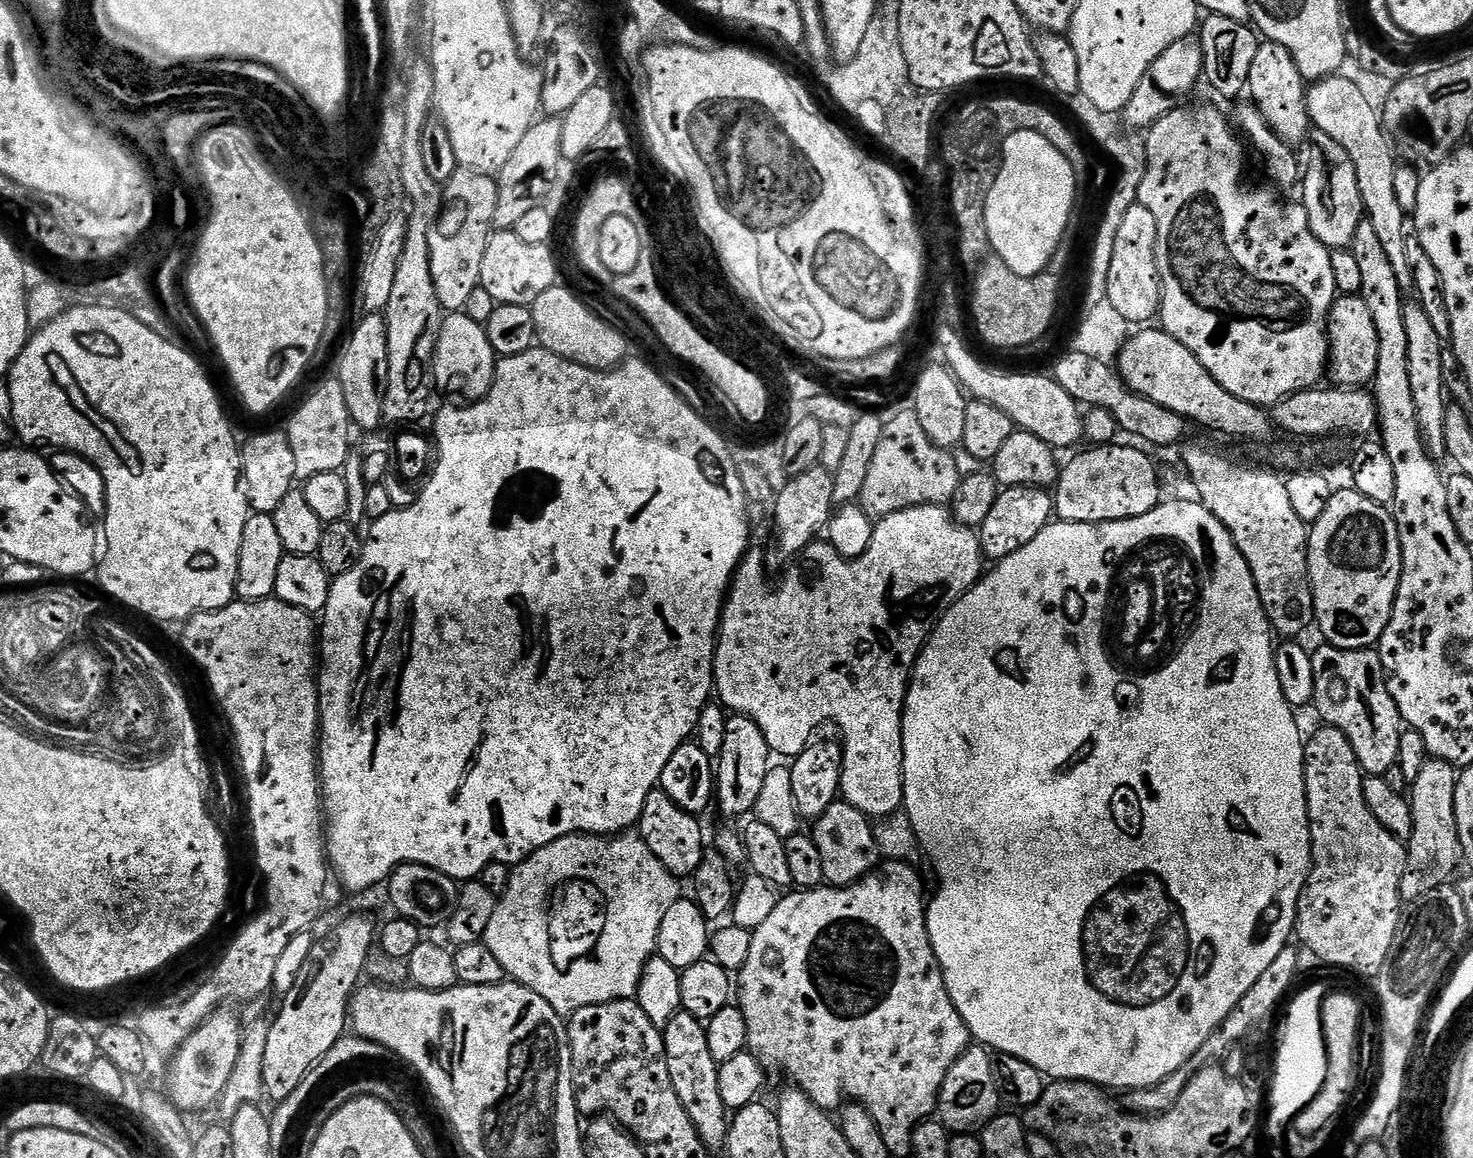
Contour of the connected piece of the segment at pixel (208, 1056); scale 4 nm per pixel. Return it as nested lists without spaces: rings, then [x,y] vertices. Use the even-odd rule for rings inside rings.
[[[221,1006],[210,1014],[171,1057],[168,1068],[166,1095],[172,1104],[184,1114],[200,1112],[219,1101],[223,1088],[238,1061],[242,1020],[232,1013],[233,1009]]]

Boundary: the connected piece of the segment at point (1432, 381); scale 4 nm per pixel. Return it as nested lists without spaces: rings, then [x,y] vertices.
[[[1405,303],[1404,321],[1406,322],[1406,370],[1410,374],[1410,394],[1414,394],[1414,410],[1417,414],[1418,430],[1429,456],[1440,462],[1448,455],[1446,450],[1445,411],[1449,401],[1442,378],[1442,356],[1446,344],[1440,341],[1440,332],[1432,321],[1432,316],[1420,304]]]

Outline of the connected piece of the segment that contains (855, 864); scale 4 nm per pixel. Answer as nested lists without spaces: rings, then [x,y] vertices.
[[[842,798],[829,805],[822,815],[815,817],[813,824],[816,825],[810,829],[810,835],[821,859],[821,874],[829,885],[853,884],[881,863],[882,855],[872,833],[873,821]]]

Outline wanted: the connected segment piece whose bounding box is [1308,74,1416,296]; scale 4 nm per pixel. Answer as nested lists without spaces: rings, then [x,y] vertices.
[[[1344,75],[1327,76],[1325,80],[1315,81],[1308,88],[1308,118],[1312,128],[1322,130],[1322,134],[1330,134],[1330,138],[1334,138],[1348,152],[1356,171],[1366,219],[1370,221],[1385,248],[1386,258],[1393,267],[1400,292],[1408,296],[1416,286],[1416,278],[1408,258],[1406,213],[1400,208],[1394,191],[1394,148],[1377,105],[1375,108],[1368,101],[1367,94],[1350,77]]]

